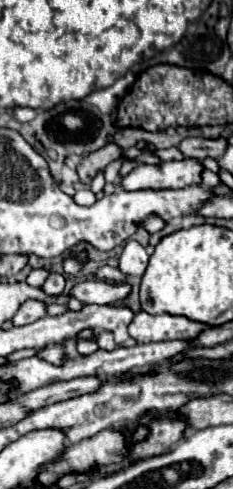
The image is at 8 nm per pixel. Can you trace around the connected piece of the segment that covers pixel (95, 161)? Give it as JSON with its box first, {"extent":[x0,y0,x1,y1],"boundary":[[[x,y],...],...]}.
{"extent":[77,143,122,185],"boundary":[[[116,143],[114,145],[106,145],[106,149],[100,149],[98,153],[88,154],[88,157],[84,157],[82,165],[77,167],[80,181],[86,183],[86,185],[90,185],[98,171],[104,171],[108,163],[112,163],[112,161],[116,161],[120,157],[122,157],[122,149]]]}

